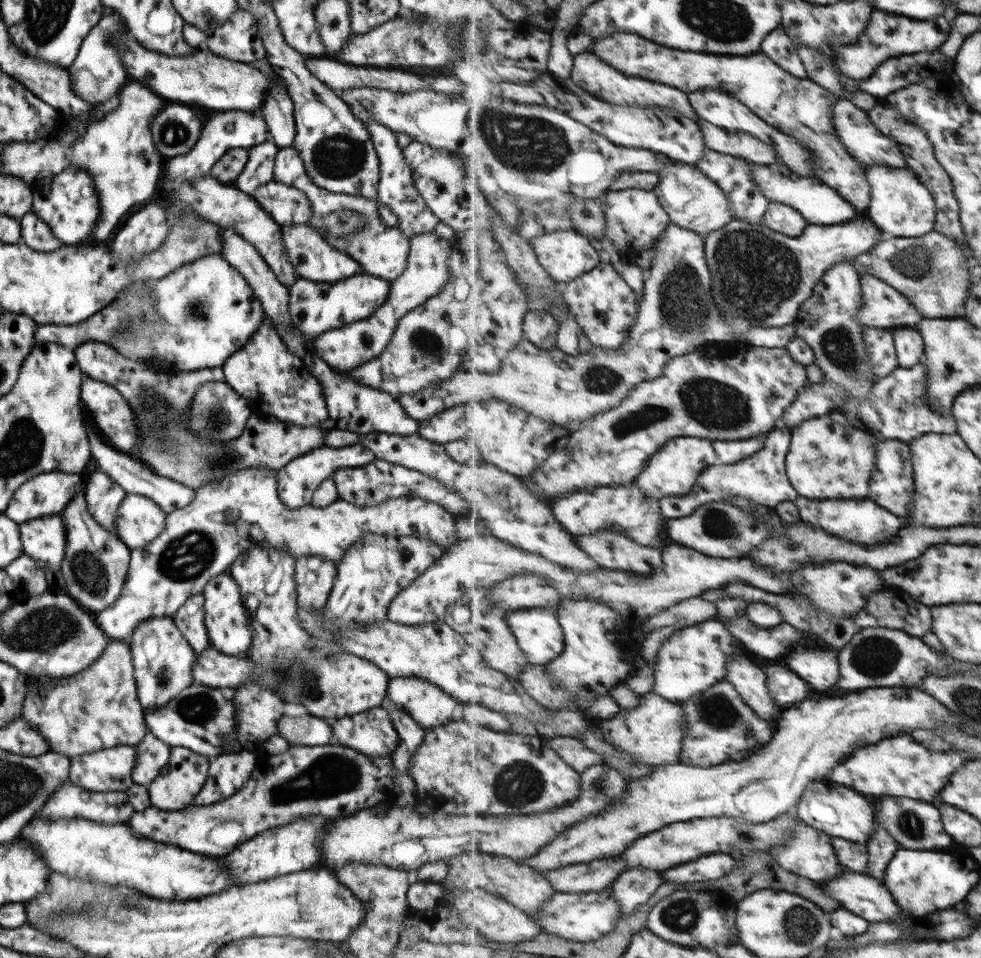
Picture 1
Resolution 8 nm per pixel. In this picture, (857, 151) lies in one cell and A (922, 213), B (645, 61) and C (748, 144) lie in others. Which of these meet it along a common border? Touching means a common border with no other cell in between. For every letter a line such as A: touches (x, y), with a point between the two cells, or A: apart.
A: touches (886, 165)
B: touches (839, 137)
C: apart

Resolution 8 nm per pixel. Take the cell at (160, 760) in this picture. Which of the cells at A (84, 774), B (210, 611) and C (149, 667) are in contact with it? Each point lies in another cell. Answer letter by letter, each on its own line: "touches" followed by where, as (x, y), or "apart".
A: touches (133, 764)
B: apart
C: apart

